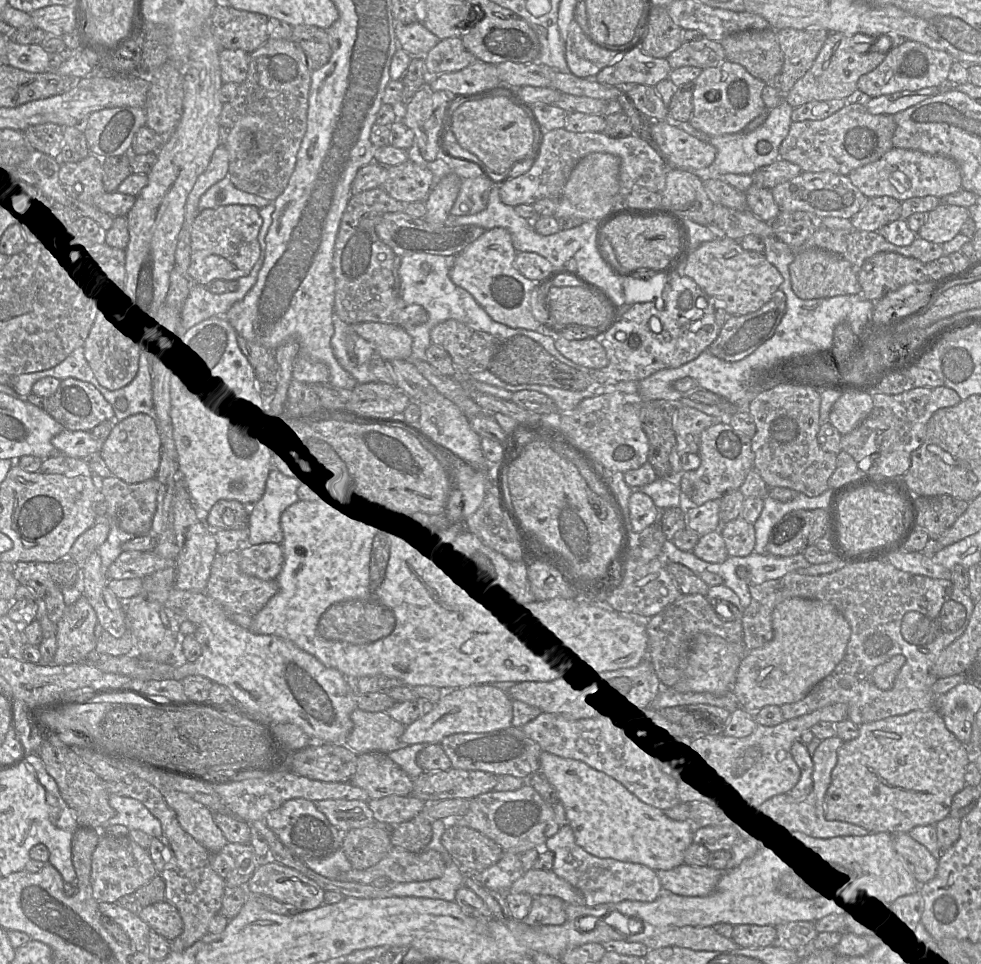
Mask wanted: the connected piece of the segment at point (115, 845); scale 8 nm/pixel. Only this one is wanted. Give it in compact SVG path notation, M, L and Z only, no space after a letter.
M101 832L99 842L92 854L90 873L92 896L98 902L115 903L122 896L134 894L157 874L159 873L147 849L139 846L128 836L114 837Z

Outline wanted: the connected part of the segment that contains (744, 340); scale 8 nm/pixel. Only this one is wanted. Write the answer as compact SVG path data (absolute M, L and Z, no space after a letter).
M779 288L772 298L761 308L744 315L731 315L722 326L717 338L708 350L725 361L739 361L753 353L759 346L770 339L776 331L786 311L786 295Z

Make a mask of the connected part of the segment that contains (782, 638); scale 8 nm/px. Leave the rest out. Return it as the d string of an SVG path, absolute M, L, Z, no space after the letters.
M801 597L788 598L775 607L772 628L770 641L746 652L732 686L739 706L754 716L765 706L802 700L839 664L851 636L848 621L833 605Z

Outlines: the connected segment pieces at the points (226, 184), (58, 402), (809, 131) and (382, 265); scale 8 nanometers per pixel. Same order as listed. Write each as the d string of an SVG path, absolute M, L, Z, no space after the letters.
M226 176L201 196L198 209L201 212L205 209L216 209L233 204L251 205L261 209L270 203L269 200L236 189Z
M75 378L62 380L57 391L45 398L43 409L59 422L64 430L91 431L104 421L115 420L114 409L101 392L91 383Z
M848 103L823 120L792 122L788 136L780 145L779 158L799 165L806 172L830 170L848 175L891 150L895 129L894 115L873 115L862 104Z
M382 187L353 194L342 215L337 233L332 267L335 279L334 312L345 323L355 325L363 322L380 322L400 326L423 324L428 320L428 313L418 304L407 304L400 296L400 279L398 270L400 258L377 235L375 227L387 212L403 212L405 204L392 198Z

